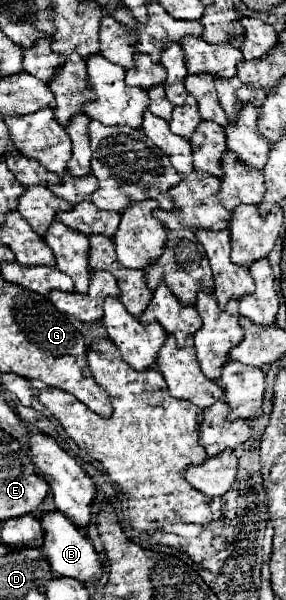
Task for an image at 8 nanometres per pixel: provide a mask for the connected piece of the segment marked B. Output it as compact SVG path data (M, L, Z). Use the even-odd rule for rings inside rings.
M55 510L55 512L45 512L39 518L39 524L43 528L41 552L47 556L47 562L51 564L55 574L71 576L81 582L97 580L101 576L101 562L99 562L99 556L97 556L93 544L87 540L85 534L81 534L81 530L69 518L65 518L59 510Z

